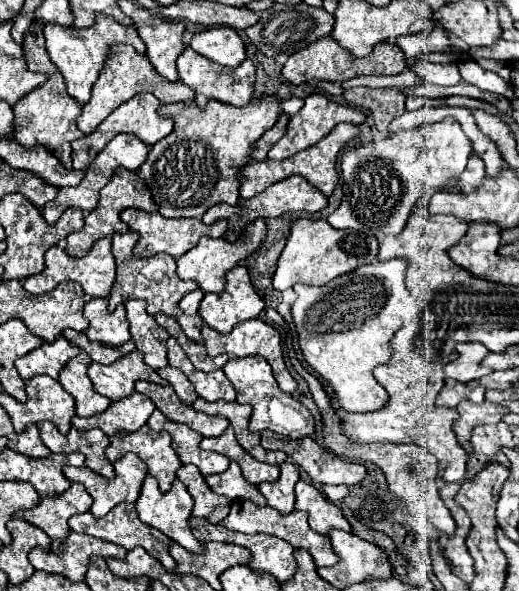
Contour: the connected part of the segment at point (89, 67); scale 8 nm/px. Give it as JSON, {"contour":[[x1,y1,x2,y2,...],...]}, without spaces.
{"contour":[[98,16,98,24,94,24,94,28,62,28,62,26,56,26,56,24,46,26,44,36,46,36,46,50,50,54,50,60,62,72,70,96,80,106,84,106,90,100,92,86,98,80,98,76,102,72,102,66,106,64,106,60,110,56,110,48,114,44,130,44,130,46,136,48,138,54,146,54,146,44,138,36,136,28,134,26,124,26,110,16]]}

